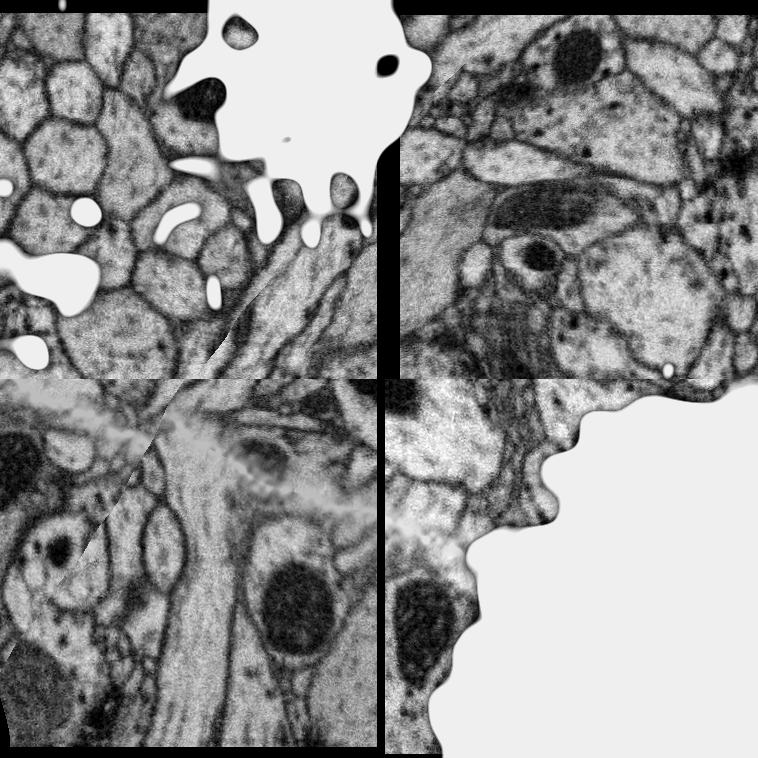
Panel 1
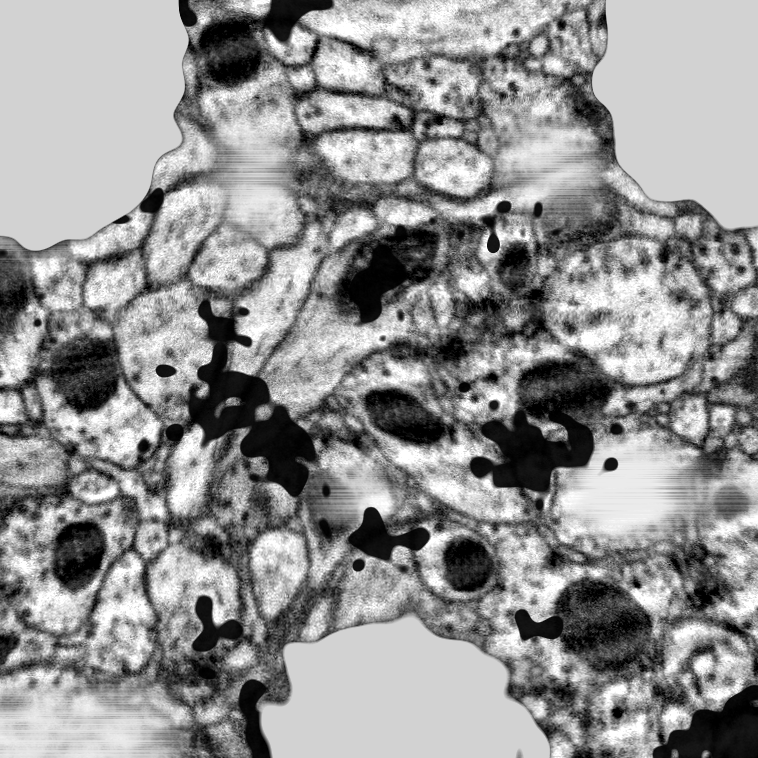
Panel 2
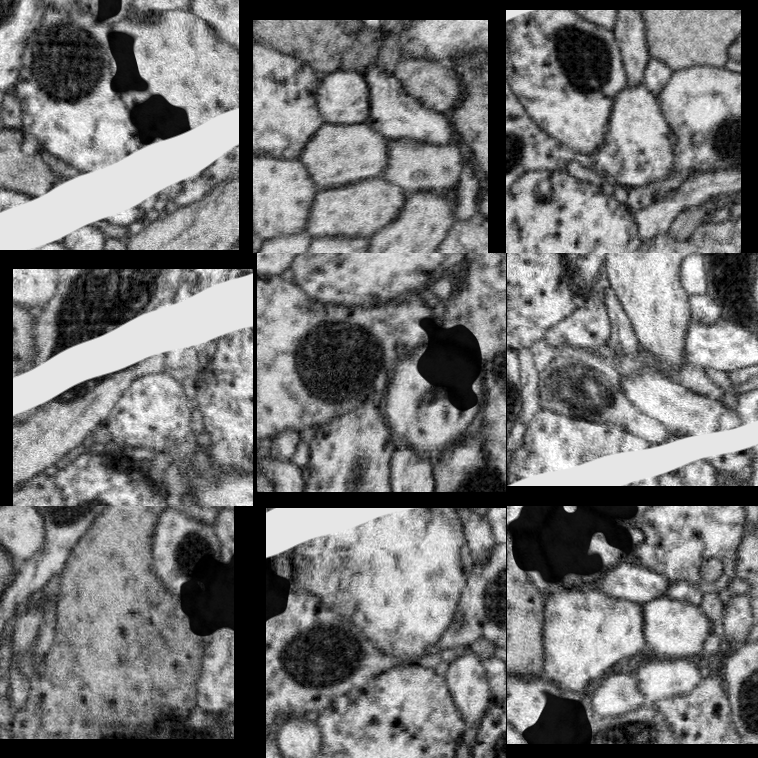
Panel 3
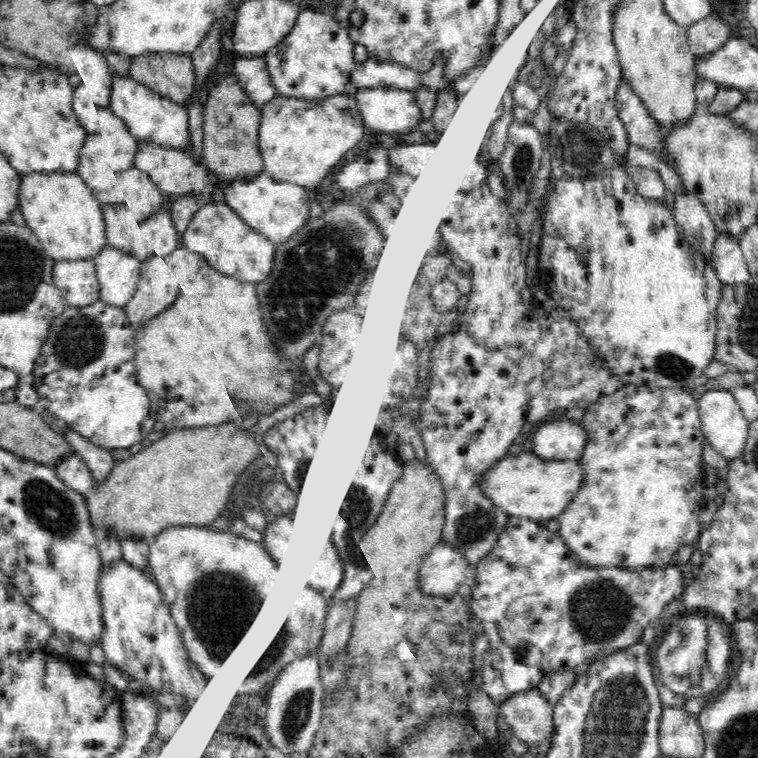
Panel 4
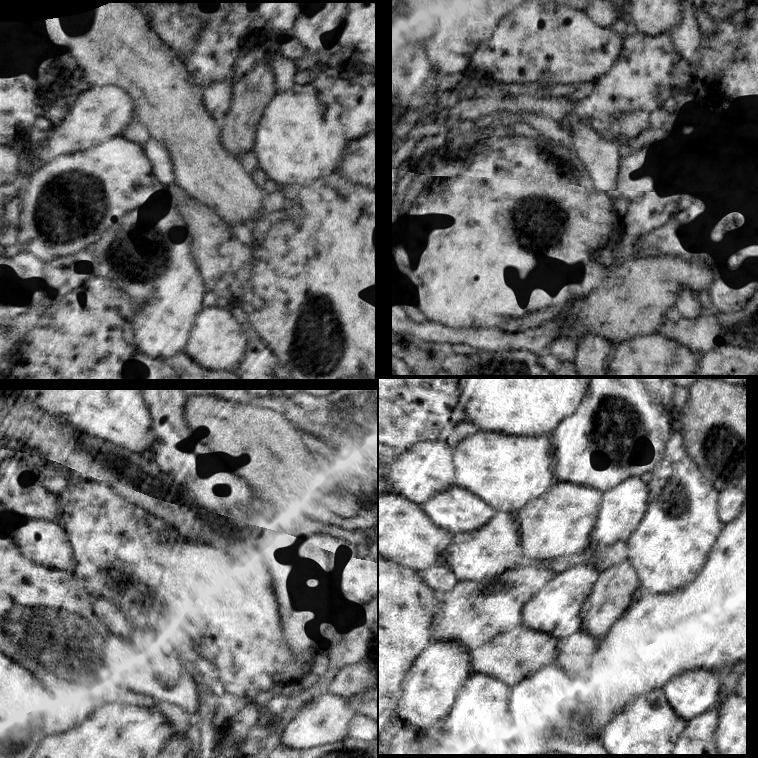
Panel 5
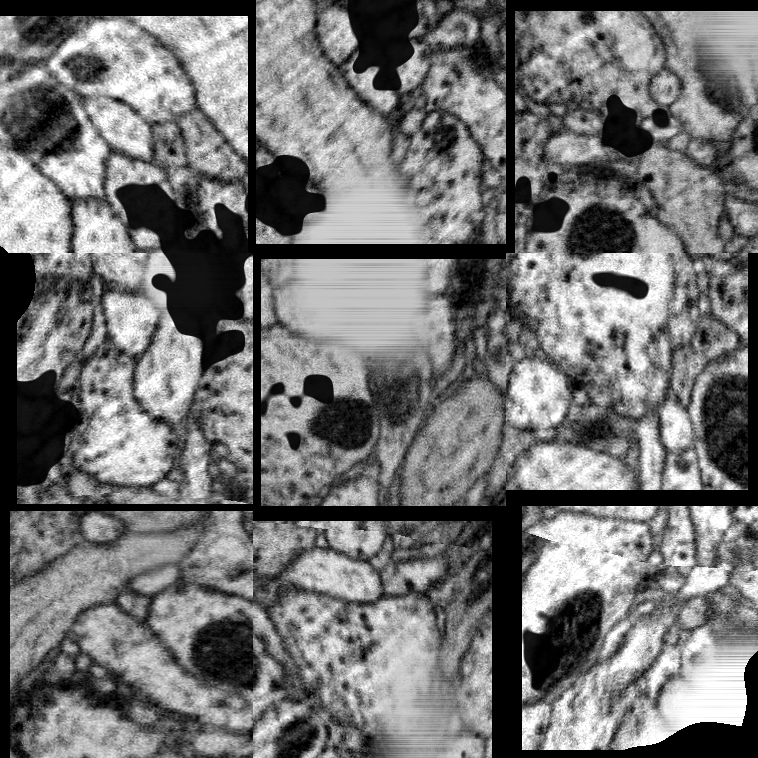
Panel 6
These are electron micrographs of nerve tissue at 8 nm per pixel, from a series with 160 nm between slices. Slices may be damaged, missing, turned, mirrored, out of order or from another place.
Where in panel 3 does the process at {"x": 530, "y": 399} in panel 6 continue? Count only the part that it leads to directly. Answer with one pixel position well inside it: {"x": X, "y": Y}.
{"x": 300, "y": 741}

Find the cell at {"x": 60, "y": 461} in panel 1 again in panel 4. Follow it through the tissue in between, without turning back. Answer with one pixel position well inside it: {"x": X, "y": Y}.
{"x": 74, "y": 472}

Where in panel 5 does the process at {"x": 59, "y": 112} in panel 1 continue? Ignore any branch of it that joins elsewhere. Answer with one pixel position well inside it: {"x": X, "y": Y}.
{"x": 621, "y": 511}

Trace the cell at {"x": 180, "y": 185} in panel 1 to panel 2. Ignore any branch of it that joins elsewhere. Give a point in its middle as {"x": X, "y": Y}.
{"x": 188, "y": 215}

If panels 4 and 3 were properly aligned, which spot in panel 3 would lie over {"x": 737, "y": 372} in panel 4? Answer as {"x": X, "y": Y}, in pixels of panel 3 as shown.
{"x": 484, "y": 643}

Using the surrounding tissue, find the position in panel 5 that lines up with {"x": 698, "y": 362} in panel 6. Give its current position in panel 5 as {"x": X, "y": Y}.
{"x": 418, "y": 353}

